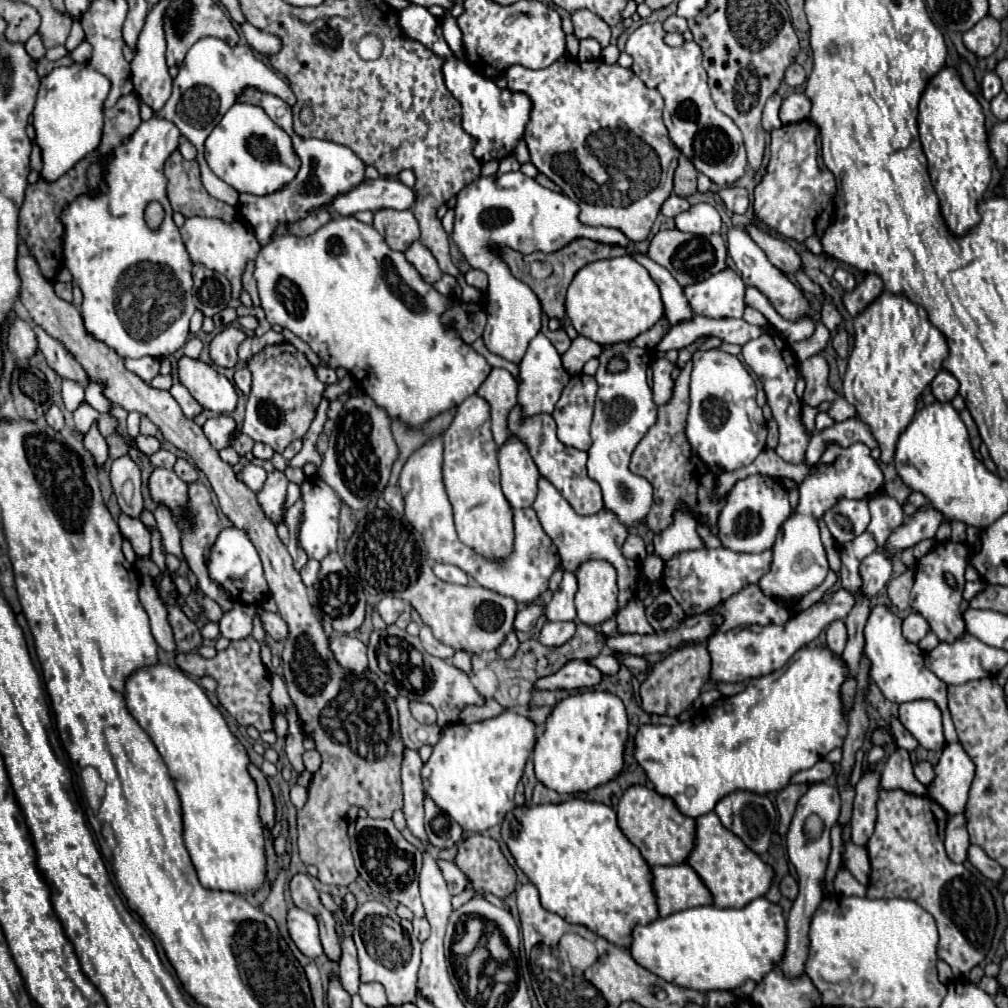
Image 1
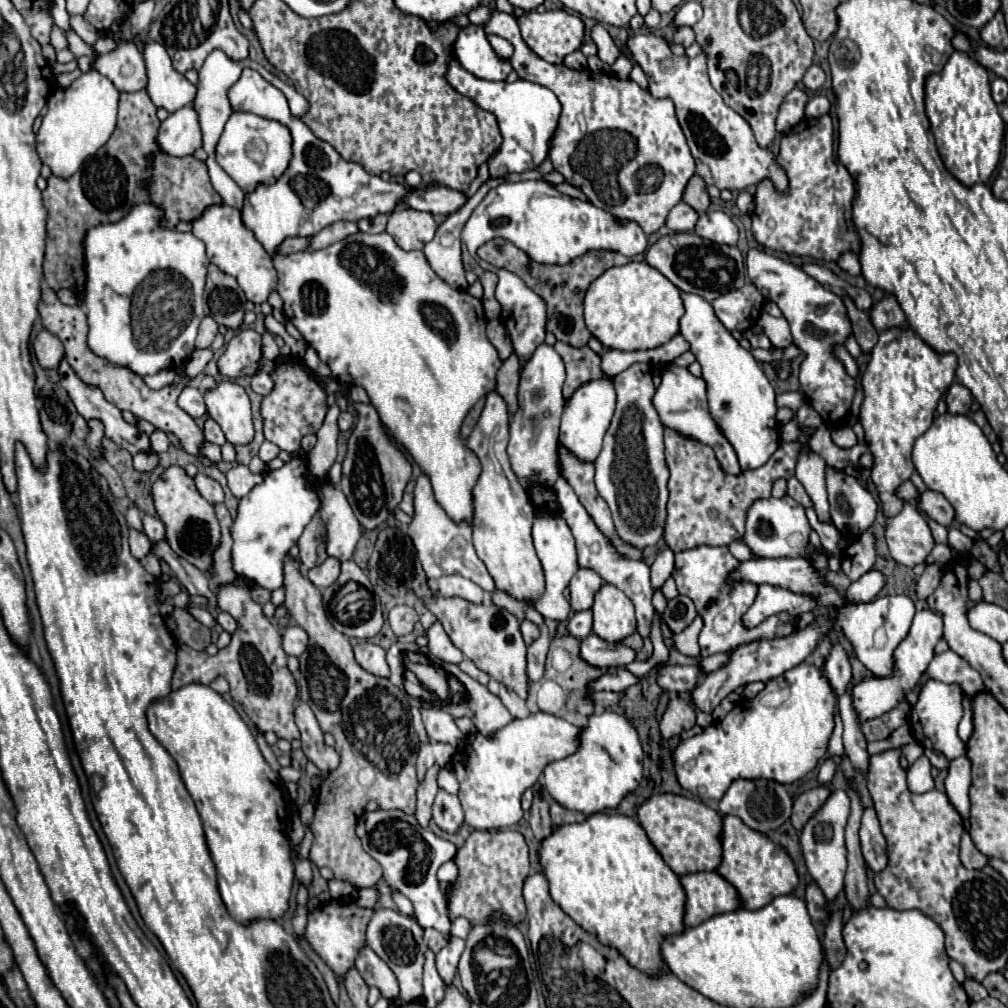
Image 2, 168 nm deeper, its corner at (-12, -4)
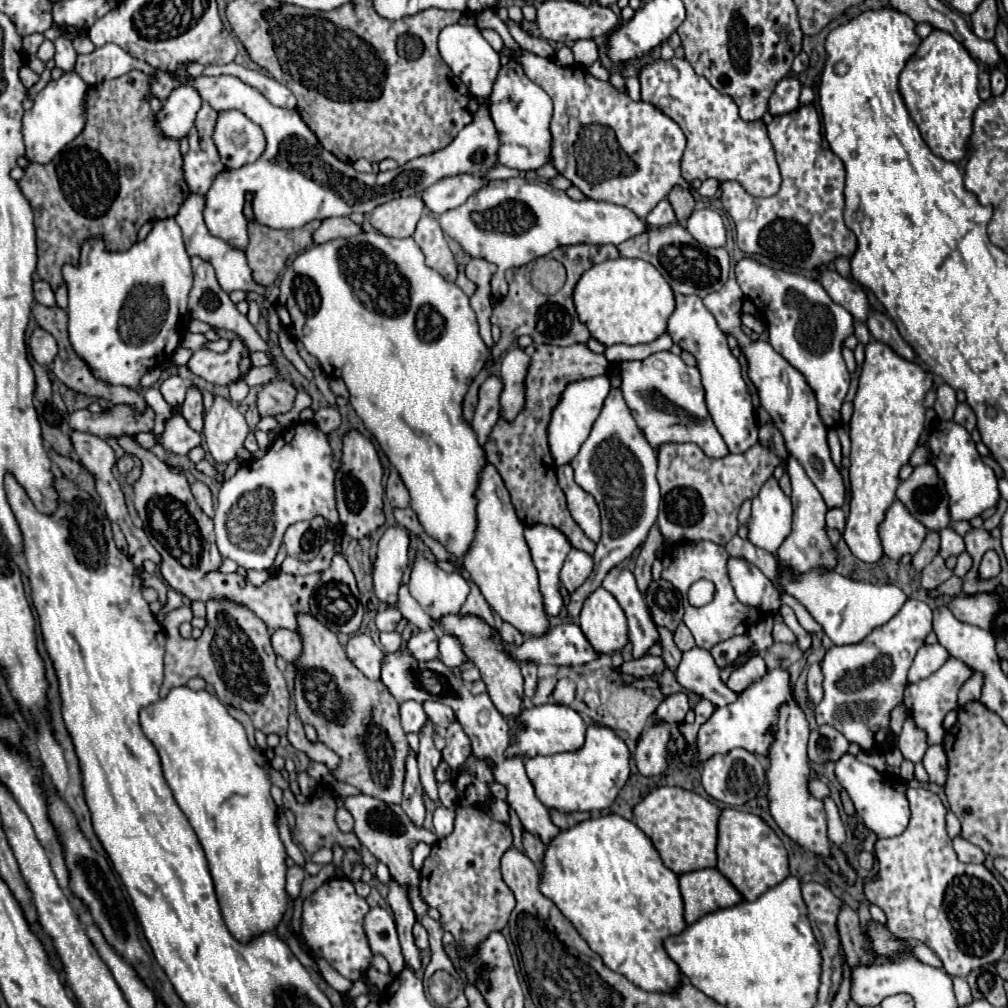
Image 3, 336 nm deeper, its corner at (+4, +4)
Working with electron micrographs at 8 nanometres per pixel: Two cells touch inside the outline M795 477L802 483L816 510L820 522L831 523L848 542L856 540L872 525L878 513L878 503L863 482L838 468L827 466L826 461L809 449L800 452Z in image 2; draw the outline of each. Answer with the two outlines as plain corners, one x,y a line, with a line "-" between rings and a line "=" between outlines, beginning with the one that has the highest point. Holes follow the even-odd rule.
803,449
795,467
795,477
808,493
818,520
832,524
825,482
826,466
826,461
819,455
809,449
=
826,466
825,482
832,524
848,542
856,540
872,525
878,513
878,503
863,482
838,468

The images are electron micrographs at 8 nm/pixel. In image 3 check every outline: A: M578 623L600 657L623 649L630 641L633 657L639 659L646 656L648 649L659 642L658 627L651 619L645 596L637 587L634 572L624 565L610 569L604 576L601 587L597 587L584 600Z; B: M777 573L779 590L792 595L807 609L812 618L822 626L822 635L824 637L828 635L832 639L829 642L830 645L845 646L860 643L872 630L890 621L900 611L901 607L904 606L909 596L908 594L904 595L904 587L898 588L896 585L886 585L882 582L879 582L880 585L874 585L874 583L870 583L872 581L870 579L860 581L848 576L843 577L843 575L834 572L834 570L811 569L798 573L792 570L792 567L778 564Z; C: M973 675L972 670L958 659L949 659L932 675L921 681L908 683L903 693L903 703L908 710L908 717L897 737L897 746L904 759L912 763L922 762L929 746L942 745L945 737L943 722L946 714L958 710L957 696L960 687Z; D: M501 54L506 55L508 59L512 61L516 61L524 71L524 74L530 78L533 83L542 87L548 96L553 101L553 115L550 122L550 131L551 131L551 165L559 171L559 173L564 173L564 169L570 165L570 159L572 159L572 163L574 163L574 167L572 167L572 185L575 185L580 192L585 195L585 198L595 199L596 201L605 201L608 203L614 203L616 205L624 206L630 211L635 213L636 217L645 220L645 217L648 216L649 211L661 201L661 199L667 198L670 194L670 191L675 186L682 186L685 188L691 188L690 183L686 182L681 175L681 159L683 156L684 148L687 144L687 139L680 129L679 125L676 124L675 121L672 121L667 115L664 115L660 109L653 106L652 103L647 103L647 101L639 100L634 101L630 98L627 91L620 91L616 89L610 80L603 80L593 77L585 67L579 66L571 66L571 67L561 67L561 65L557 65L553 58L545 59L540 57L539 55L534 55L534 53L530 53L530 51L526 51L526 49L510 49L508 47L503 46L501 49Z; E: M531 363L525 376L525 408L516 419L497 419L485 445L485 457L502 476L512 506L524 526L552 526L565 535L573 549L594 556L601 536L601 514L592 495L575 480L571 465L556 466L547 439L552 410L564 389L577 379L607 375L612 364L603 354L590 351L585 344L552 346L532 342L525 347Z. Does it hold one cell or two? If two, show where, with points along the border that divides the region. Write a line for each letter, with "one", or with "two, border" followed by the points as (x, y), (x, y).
A: two, border (601, 585), (615, 598), (622, 609), (625, 615), (629, 640)
B: one
C: two, border (908, 716), (925, 734), (926, 742), (929, 745)
D: one
E: two, border (557, 466), (555, 469), (556, 480), (566, 499), (567, 509), (580, 529), (596, 544)

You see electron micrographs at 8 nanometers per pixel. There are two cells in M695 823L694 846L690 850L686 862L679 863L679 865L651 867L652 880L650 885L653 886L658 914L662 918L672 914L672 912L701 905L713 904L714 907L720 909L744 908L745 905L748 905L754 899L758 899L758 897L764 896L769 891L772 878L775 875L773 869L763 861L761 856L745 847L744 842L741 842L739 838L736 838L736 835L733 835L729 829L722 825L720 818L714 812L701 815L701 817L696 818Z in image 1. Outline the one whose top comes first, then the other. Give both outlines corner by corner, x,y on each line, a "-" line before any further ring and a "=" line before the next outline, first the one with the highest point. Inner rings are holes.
714,812
701,815
696,818
695,823
694,846
685,863
696,871
702,883
710,890
714,907
744,908
745,905
769,891
775,875
773,869
763,861
761,856
745,847
744,842
726,829
=
688,863
651,867
650,873
660,917
685,908
712,904
710,890

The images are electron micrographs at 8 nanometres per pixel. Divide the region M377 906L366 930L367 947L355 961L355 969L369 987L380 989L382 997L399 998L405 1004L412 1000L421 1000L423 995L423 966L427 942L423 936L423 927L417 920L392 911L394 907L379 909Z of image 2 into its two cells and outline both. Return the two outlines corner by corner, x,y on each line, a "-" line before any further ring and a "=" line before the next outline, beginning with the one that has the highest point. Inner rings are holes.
377,906
366,930
367,946
388,964
396,975
399,984
399,999
405,1004
412,1000
421,1000
423,995
423,966
427,942
423,936
423,927
417,920
392,911
394,907
379,909
=
364,947
355,961
355,969
369,987
376,986
380,989
382,997
387,1000
399,998
399,984
396,975
371,947

